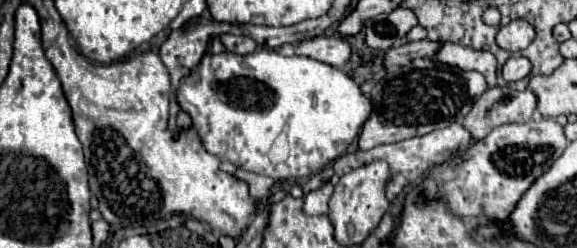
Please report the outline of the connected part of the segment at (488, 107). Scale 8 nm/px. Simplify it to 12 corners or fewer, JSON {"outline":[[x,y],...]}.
{"outline":[[493,87],[463,127],[479,141],[499,125],[529,121],[529,89]]}

